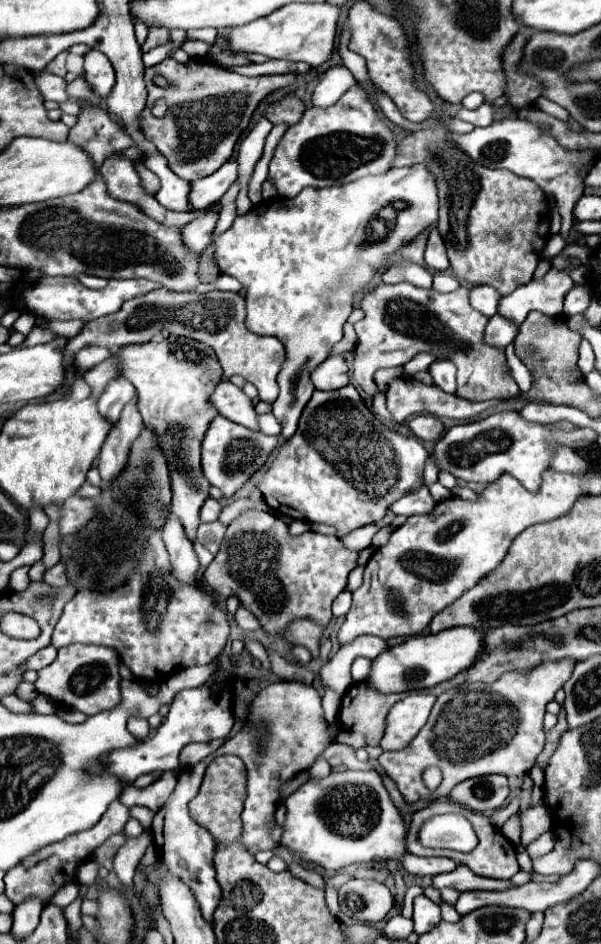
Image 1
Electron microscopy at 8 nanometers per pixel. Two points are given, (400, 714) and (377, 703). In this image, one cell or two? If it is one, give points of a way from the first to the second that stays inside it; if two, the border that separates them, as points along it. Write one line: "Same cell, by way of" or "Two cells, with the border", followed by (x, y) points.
Two cells, with the border (380, 745), (380, 742), (382, 741), (382, 738), (385, 734), (386, 718), (388, 717), (389, 711), (400, 700), (403, 700), (406, 694)

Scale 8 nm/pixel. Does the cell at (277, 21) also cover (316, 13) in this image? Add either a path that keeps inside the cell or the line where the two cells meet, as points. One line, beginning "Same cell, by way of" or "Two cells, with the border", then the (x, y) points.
Same cell, by way of (281, 15)

